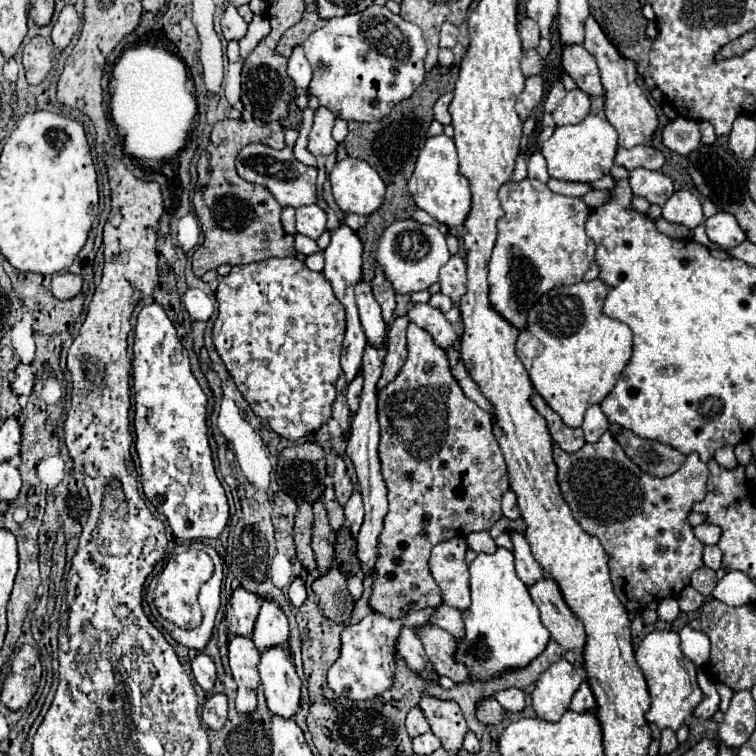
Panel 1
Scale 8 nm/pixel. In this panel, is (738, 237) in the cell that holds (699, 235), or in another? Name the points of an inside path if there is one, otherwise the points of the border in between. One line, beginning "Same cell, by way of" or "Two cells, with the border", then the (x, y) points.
Two cells, with the border (704, 224), (706, 227), (706, 234), (708, 234), (708, 238), (714, 244), (720, 246), (722, 249)

